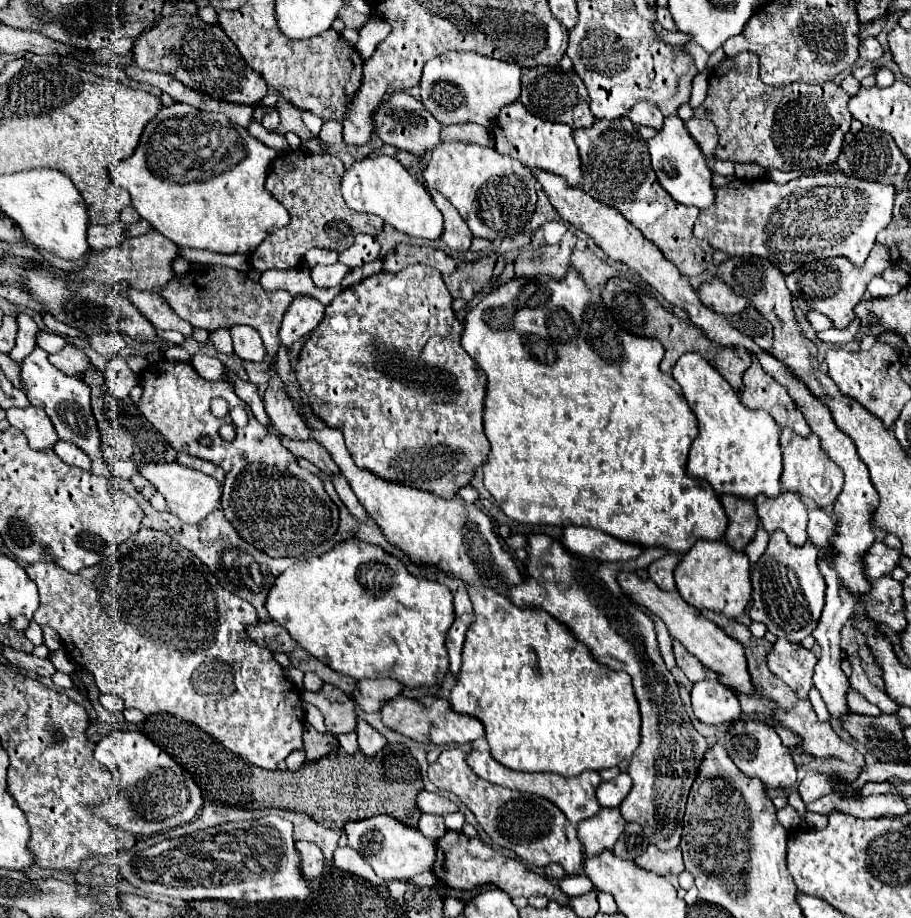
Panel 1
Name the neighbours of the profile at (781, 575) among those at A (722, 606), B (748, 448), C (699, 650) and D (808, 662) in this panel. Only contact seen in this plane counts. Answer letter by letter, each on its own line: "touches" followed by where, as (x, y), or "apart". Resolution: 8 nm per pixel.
A: touches (751, 589)
B: apart
C: apart
D: touches (788, 639)

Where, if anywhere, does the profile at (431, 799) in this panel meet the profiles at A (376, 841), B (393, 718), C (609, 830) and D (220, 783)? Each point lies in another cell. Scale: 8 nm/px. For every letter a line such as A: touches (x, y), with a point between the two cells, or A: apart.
A: apart
B: apart
C: apart
D: touches (416, 801)

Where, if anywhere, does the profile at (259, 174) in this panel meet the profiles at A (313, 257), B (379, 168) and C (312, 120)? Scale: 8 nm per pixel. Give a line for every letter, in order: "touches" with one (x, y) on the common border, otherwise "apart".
A: apart
B: apart
C: apart

